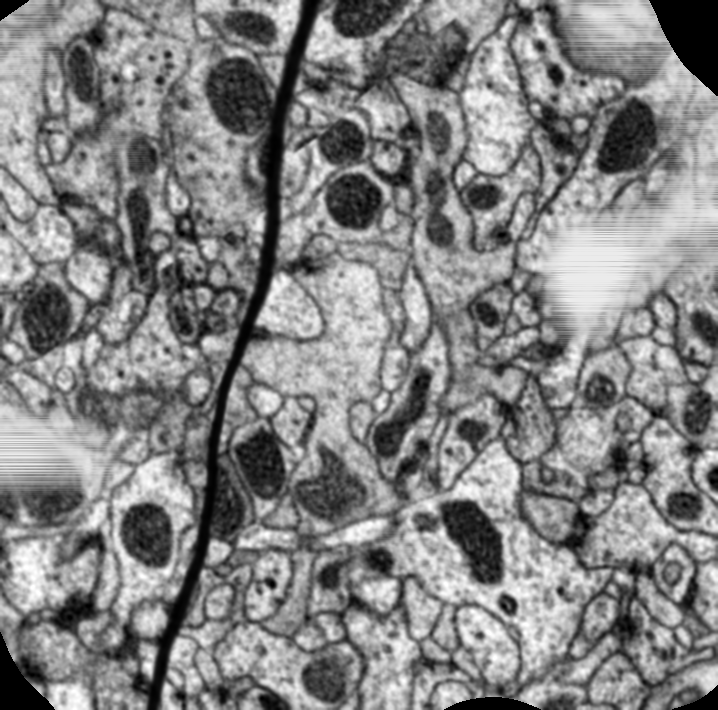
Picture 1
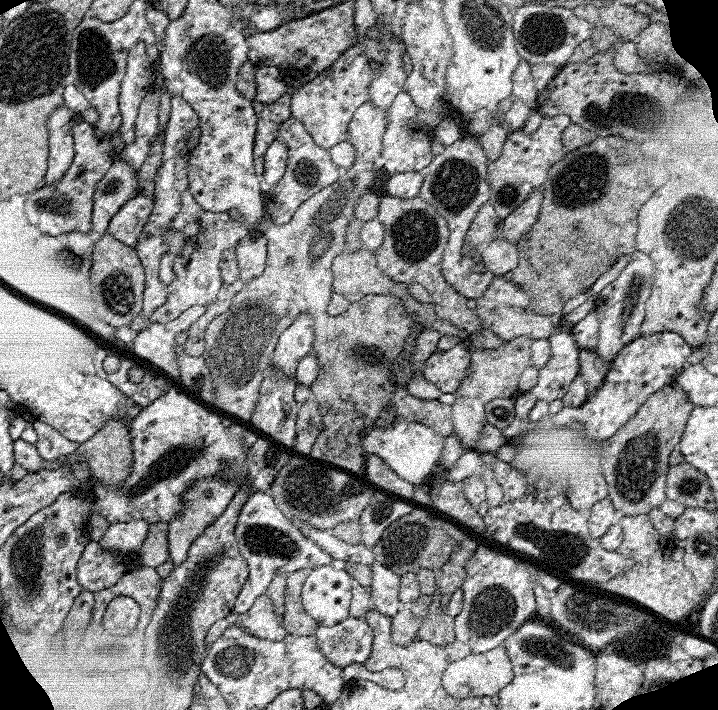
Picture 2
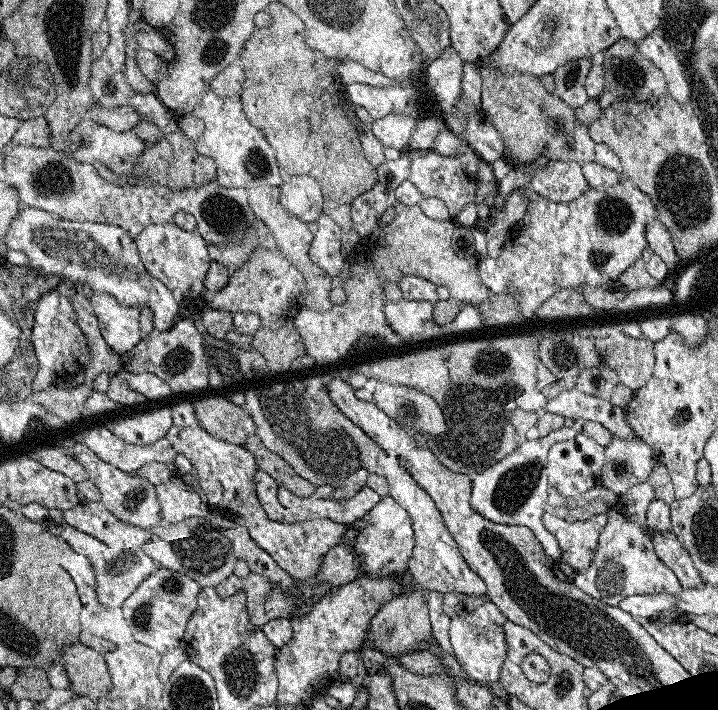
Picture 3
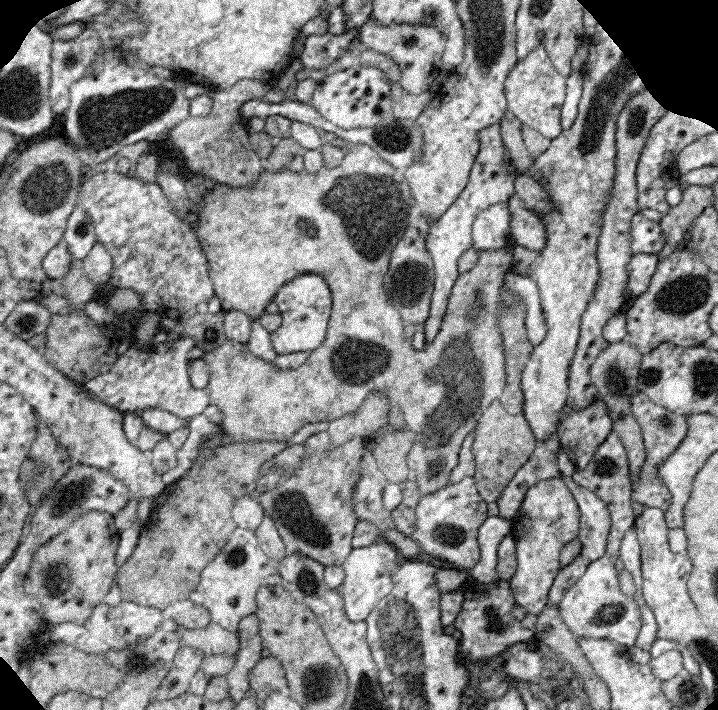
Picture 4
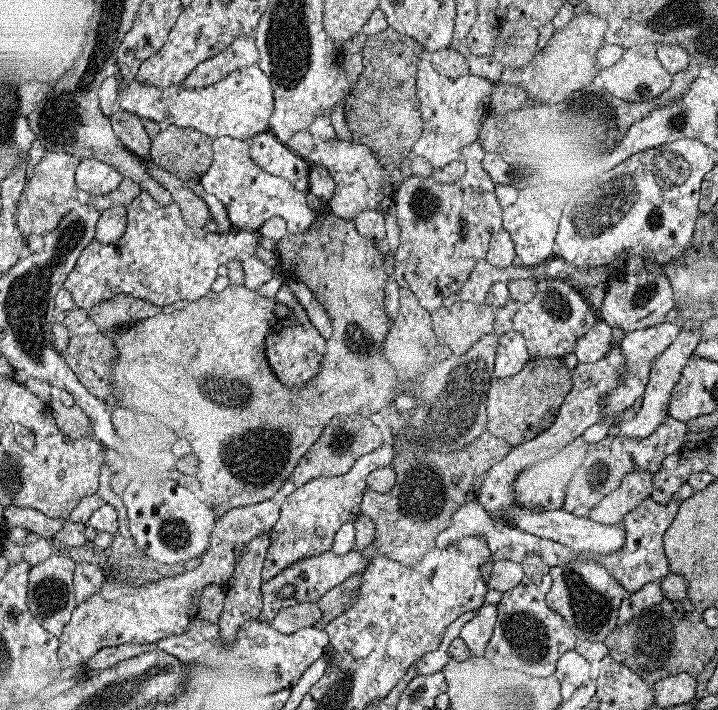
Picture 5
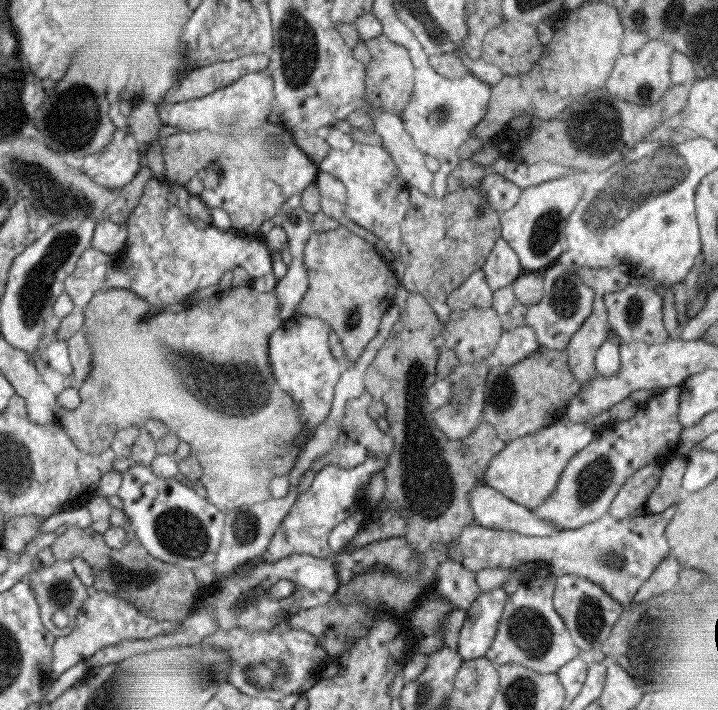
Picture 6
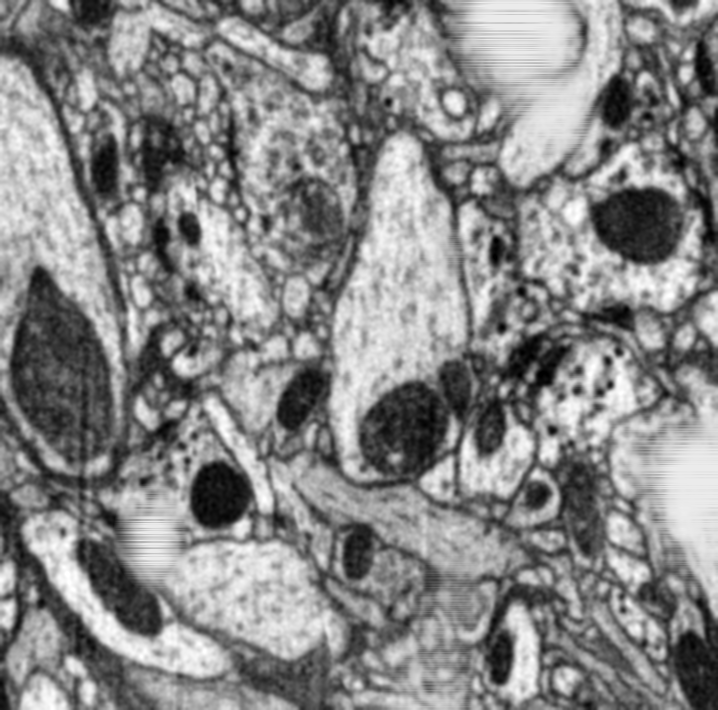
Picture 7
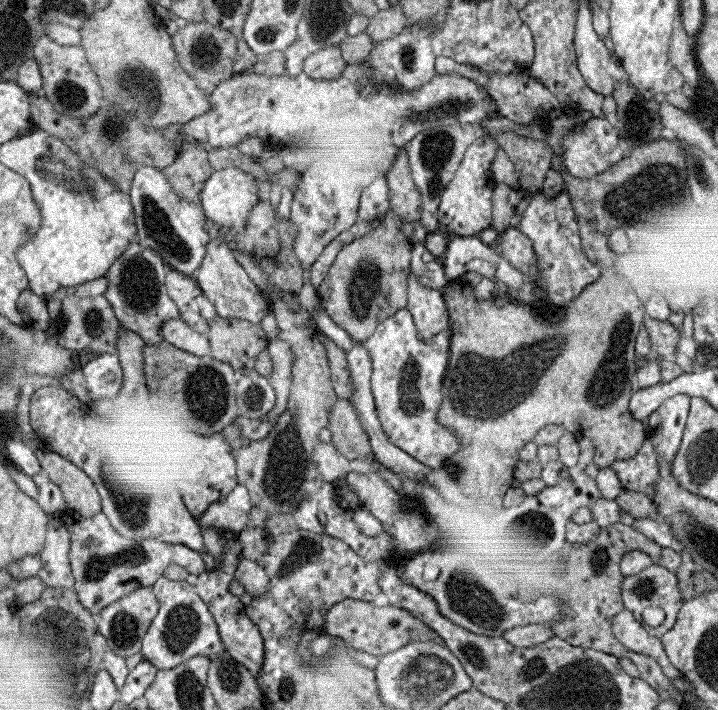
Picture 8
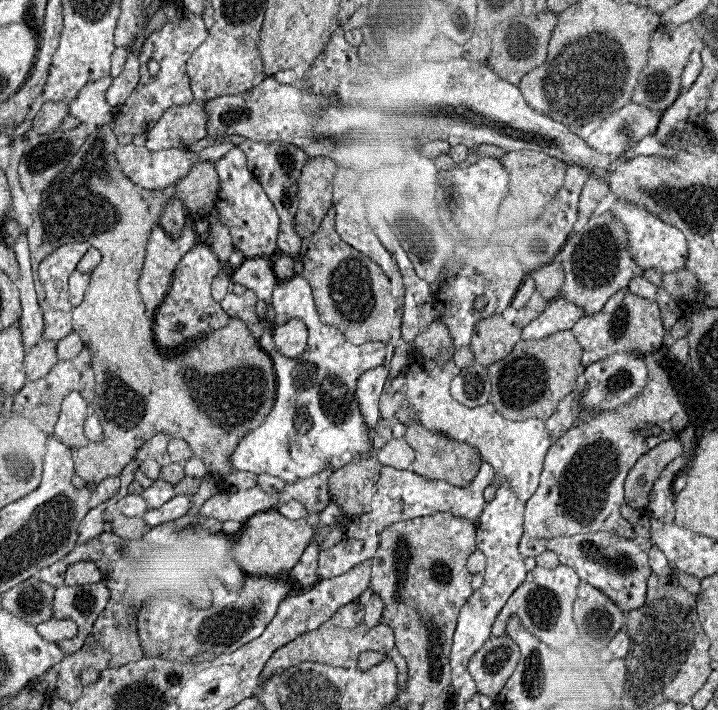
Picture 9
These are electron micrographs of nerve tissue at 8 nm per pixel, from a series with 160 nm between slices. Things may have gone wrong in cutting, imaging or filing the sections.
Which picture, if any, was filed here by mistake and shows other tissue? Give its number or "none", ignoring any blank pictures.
7

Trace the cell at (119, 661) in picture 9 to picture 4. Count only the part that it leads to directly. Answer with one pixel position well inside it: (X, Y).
(359, 54)

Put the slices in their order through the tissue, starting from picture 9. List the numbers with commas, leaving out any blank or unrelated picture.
9, 8, 6, 5, 4, 3, 2, 1

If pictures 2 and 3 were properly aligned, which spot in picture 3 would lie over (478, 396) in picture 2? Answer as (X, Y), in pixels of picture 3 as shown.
(439, 256)

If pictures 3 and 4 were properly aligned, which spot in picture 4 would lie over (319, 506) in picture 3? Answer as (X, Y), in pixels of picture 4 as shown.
(506, 300)

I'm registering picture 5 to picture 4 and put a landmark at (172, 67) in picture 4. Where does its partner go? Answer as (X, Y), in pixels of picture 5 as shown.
(19, 398)

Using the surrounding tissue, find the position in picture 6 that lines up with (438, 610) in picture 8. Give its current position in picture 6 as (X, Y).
(279, 610)

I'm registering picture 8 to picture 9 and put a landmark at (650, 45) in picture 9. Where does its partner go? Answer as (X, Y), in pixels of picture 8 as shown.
(68, 58)

